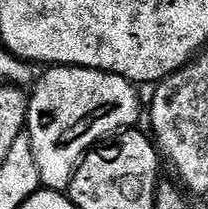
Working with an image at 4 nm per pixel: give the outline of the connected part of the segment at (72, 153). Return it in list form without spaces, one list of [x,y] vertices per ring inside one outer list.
[[[52,66],[48,74],[34,83],[35,91],[30,91],[27,103],[27,124],[25,132],[33,144],[33,156],[37,160],[39,181],[46,189],[66,191],[70,187],[76,168],[89,151],[104,140],[130,130],[139,118],[139,94],[134,85],[116,74],[106,74],[104,70],[86,70],[80,66]]]

